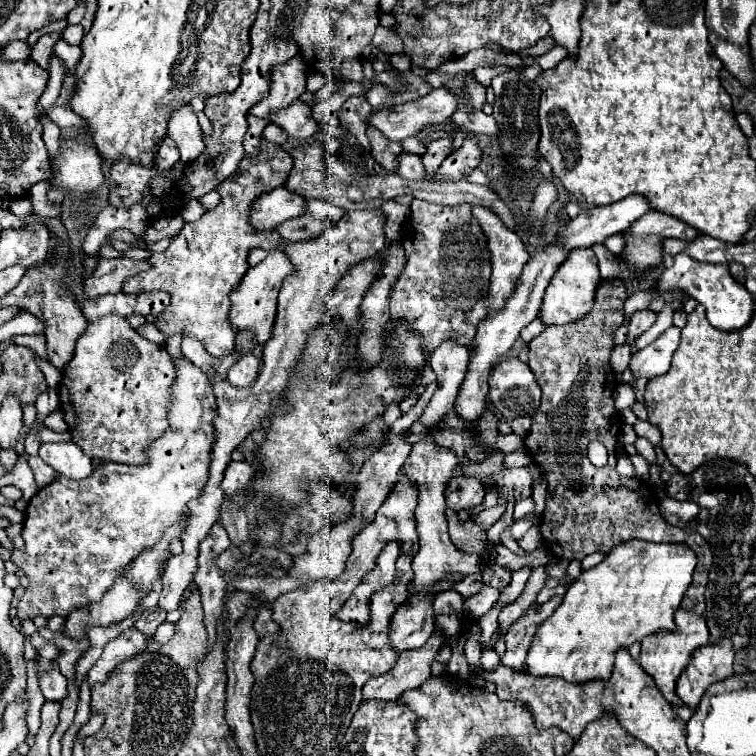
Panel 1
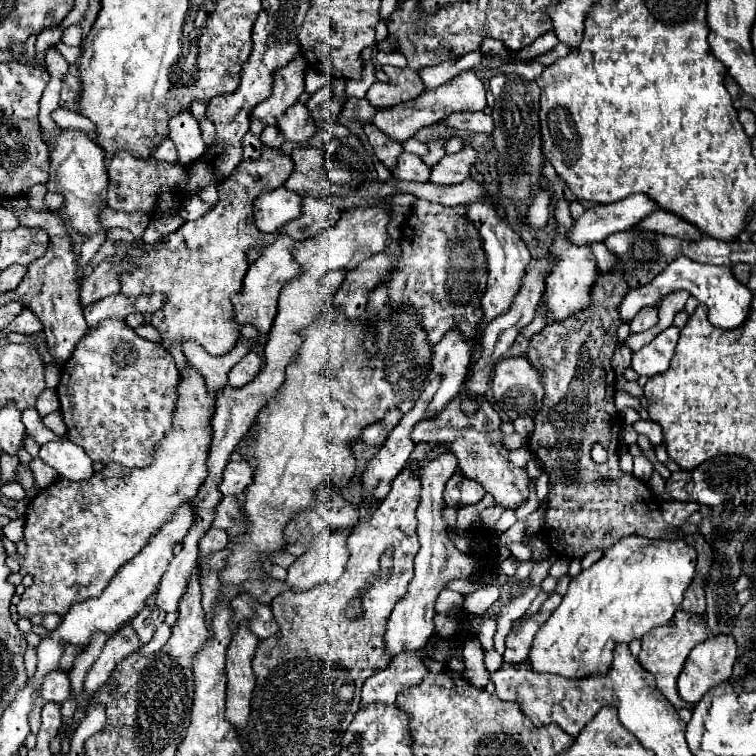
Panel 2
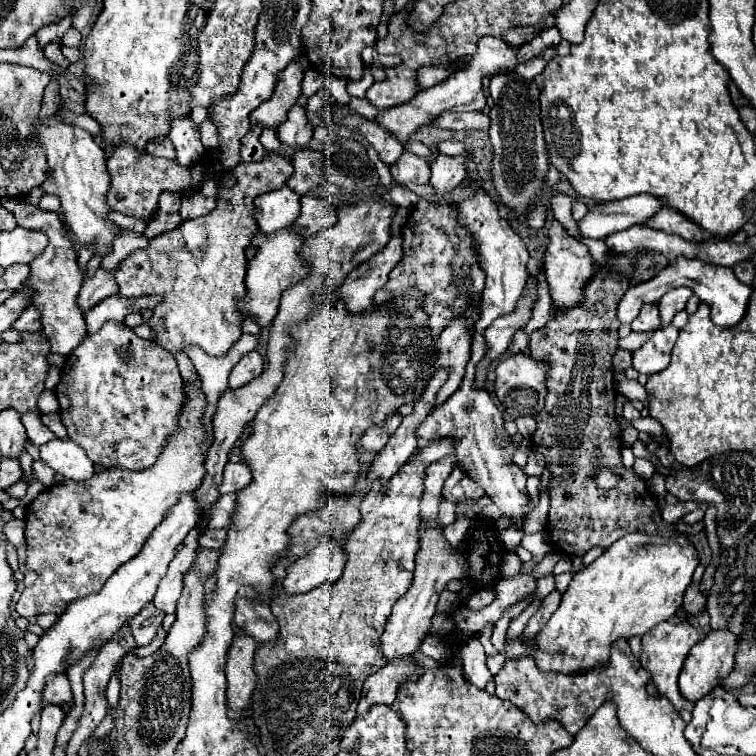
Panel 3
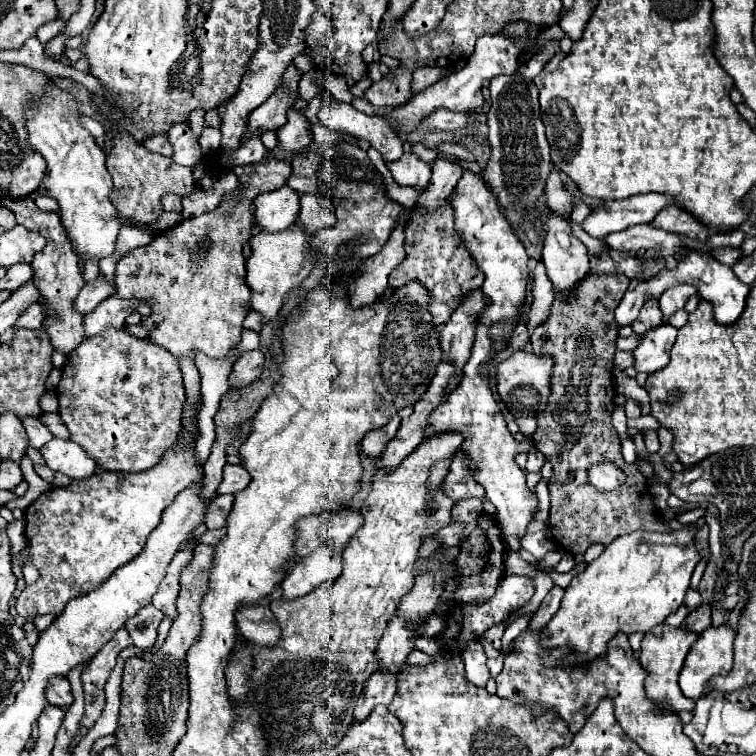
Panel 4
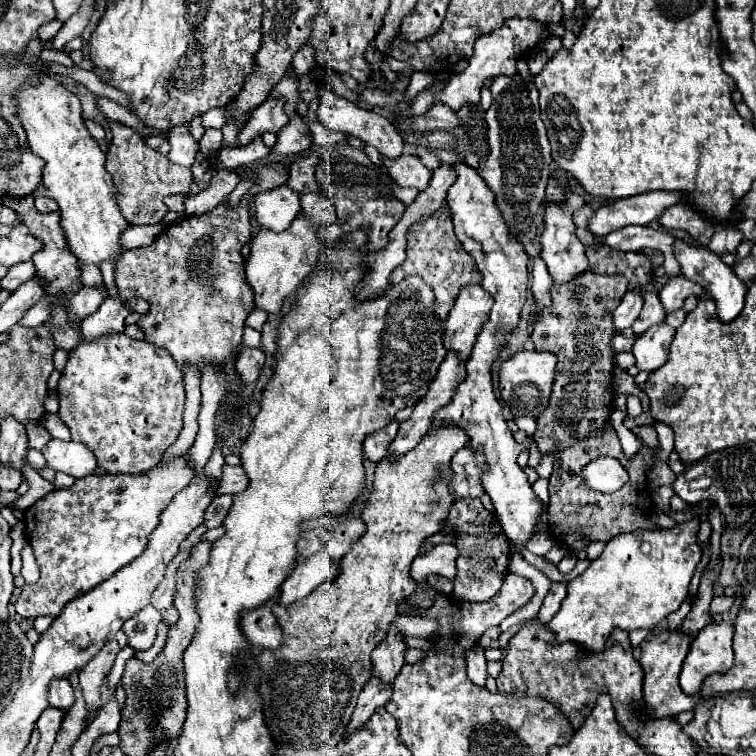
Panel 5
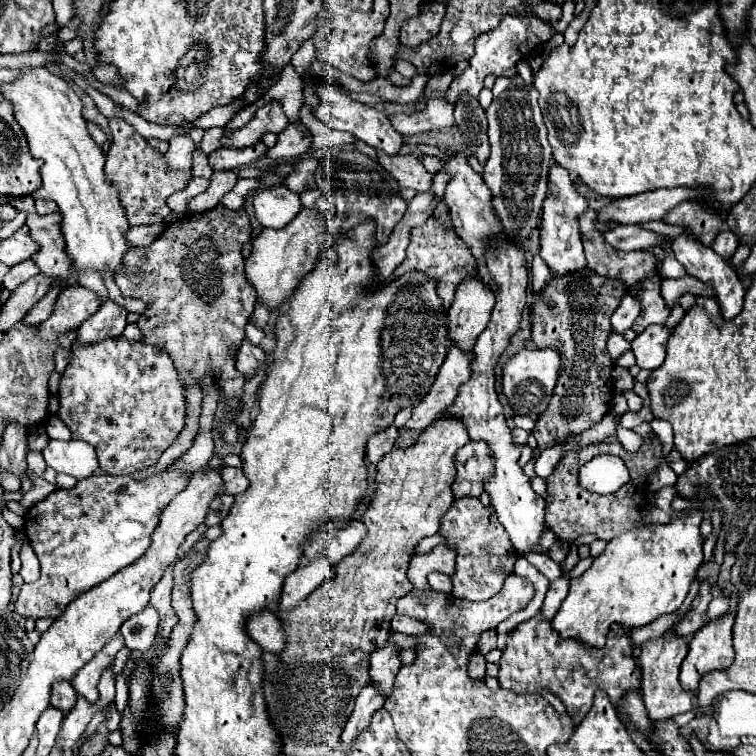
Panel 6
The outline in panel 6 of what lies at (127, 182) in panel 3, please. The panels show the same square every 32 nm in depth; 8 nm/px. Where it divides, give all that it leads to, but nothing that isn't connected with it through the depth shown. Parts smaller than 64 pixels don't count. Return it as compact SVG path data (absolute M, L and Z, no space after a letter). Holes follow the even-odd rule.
M110 118L110 132L112 132L112 144L106 154L106 176L118 190L120 204L124 208L124 214L130 222L130 226L140 224L156 224L162 222L170 208L166 206L166 198L174 192L180 192L190 182L190 172L182 170L170 170L164 156L154 150L146 138L142 138L130 124L126 124L120 118Z

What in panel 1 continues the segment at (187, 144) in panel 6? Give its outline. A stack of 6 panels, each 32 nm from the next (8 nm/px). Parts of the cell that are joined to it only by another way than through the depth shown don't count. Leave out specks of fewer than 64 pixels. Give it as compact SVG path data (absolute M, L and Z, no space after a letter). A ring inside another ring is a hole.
M190 104L178 106L168 120L168 136L180 148L180 162L188 164L204 150L202 130Z

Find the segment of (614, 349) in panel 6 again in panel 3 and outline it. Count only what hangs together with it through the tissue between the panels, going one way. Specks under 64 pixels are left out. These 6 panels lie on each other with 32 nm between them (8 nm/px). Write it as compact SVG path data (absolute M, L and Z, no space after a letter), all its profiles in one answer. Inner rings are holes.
M632 332L628 338L622 338L622 340L620 340L620 348L634 352L634 350L638 350L646 340L650 340L650 336L652 336L652 332L642 332L642 334Z

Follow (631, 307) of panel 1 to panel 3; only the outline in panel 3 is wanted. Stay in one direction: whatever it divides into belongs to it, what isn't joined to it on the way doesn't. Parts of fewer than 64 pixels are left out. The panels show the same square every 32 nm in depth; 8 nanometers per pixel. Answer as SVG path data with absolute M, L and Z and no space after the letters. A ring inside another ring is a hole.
M679 256L674 264L666 266L650 282L644 282L644 284L628 288L626 296L622 298L622 302L618 306L618 320L622 324L630 324L638 316L638 312L640 312L640 308L644 304L660 302L660 298L670 288L678 288L678 286L690 288L702 302L706 302L710 306L710 320L716 326L720 326L720 328L732 328L732 326L736 326L744 318L744 314L748 310L748 300L750 300L750 294L752 294L750 286L738 282L738 278L734 276L732 268L716 266L716 264L704 264L704 262L698 262L698 260L688 260L684 256Z

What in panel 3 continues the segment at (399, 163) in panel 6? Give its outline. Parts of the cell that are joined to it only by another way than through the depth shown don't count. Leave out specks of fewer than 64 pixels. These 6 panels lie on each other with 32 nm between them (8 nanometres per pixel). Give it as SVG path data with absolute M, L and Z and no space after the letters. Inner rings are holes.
M404 152L398 158L398 162L390 166L390 172L398 184L406 184L406 182L428 184L430 180L430 166L412 152Z

